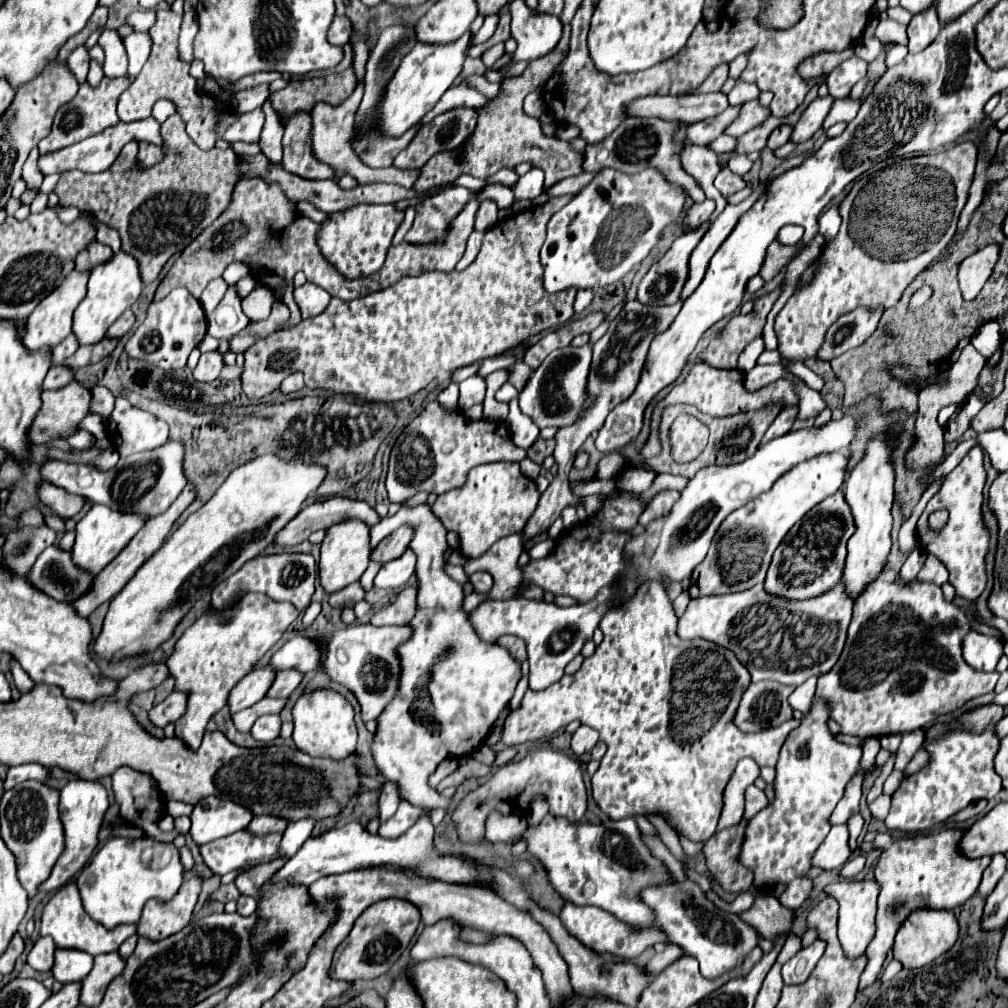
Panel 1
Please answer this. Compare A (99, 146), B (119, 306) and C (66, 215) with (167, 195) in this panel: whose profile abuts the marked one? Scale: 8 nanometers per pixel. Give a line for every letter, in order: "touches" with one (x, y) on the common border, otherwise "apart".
A: touches (94, 172)
B: touches (137, 265)
C: touches (69, 205)

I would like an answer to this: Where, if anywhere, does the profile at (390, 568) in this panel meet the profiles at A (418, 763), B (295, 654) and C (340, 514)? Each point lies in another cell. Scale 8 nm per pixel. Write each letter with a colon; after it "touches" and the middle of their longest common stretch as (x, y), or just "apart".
A: touches (416, 560)
B: apart
C: apart

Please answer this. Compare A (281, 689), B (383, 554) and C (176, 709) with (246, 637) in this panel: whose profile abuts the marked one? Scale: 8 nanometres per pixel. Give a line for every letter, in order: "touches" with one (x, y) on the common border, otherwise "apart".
A: apart
B: apart
C: touches (186, 702)

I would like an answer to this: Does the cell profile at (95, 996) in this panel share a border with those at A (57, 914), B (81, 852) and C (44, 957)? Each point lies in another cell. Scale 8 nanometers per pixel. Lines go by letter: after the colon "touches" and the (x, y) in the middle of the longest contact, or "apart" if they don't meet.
A: touches (105, 952)
B: apart
C: apart

